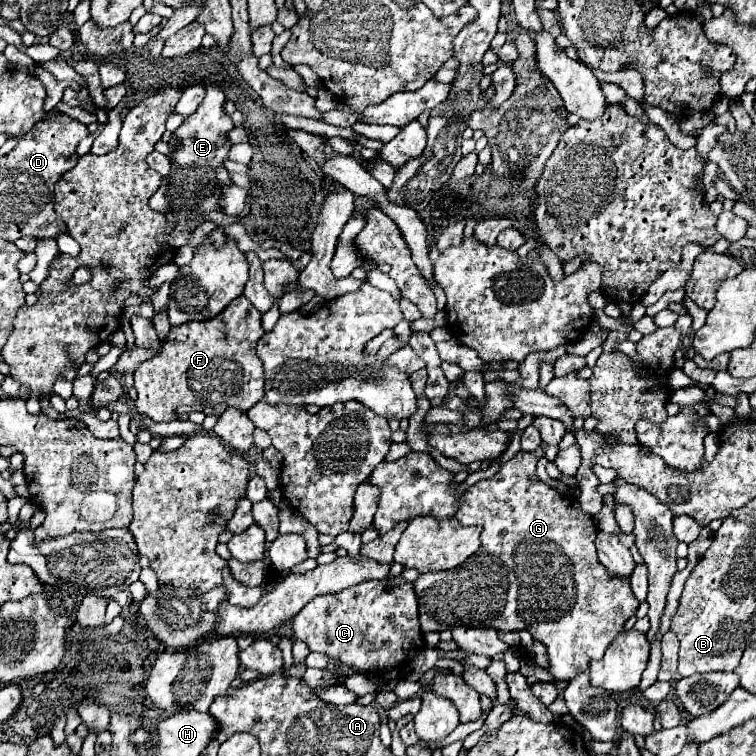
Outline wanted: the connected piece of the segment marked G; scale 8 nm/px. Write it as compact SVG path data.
M544 448L534 452L518 452L512 460L502 464L496 476L480 480L470 486L458 502L456 520L464 526L482 526L480 548L460 568L446 572L422 574L416 586L420 598L420 626L424 632L442 632L456 626L488 626L500 632L528 630L538 642L548 648L550 674L556 680L572 680L580 670L586 670L592 660L600 660L610 642L624 630L624 624L638 610L638 600L630 590L628 578L608 574L600 566L594 550L596 522L580 508L576 496L564 496L558 490L542 484L536 476L538 456Z

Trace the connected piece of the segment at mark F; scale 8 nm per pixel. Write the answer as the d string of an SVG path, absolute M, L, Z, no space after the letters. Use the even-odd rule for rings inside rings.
M238 296L232 300L218 316L206 318L202 322L188 322L184 326L170 328L162 352L146 362L142 362L134 372L134 386L138 392L136 412L154 422L172 422L182 414L204 412L206 416L220 416L228 406L238 410L250 410L256 402L264 398L264 368L256 354L256 344L264 336L262 314L248 302L248 298Z

